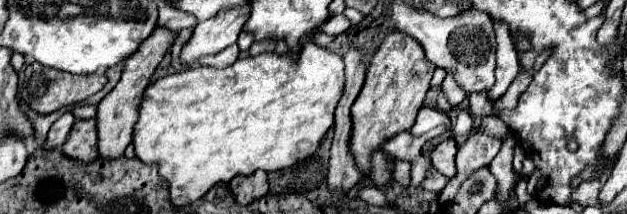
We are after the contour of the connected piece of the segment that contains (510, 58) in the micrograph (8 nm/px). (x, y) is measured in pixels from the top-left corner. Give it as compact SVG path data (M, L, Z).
M492 20L492 22L494 22L496 42L498 42L498 52L496 52L498 66L496 66L496 84L488 92L488 98L494 102L504 96L504 92L508 90L508 86L512 84L512 80L516 78L520 68L518 68L518 56L514 50L510 28L506 28L506 24L502 24L500 20Z

